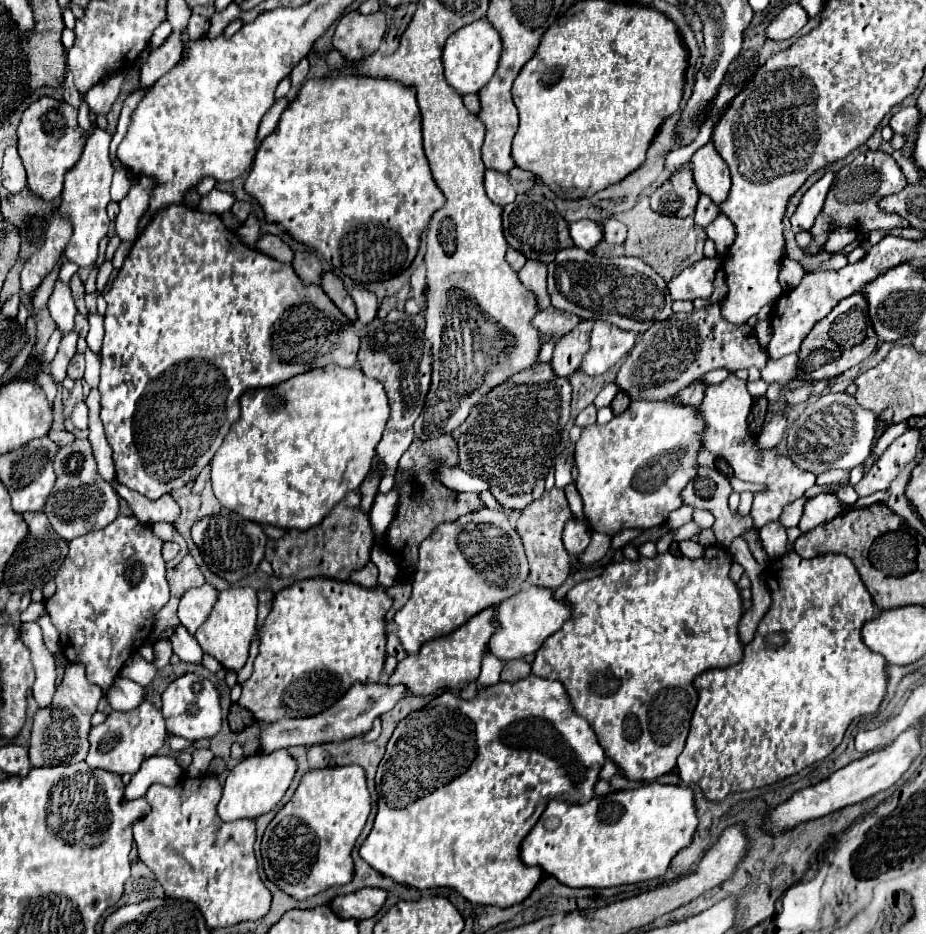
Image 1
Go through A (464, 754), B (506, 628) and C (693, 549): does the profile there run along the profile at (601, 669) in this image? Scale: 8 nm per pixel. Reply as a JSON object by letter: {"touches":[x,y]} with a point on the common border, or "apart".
{"A":{"touches":[575,710]},"B":{"touches":[561,627]},"C":{"touches":[695,557]}}

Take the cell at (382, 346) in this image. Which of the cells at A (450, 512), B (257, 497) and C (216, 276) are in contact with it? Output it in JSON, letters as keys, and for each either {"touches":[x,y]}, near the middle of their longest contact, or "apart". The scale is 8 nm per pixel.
{"A":{"touches":[398,462]},"B":{"touches":[388,403]},"C":{"touches":[359,345]}}

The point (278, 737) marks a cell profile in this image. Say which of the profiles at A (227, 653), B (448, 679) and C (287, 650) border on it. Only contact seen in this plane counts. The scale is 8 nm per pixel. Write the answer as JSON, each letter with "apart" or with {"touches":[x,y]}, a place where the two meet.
{"A":"apart","B":{"touches":[399,683]},"C":{"touches":[327,707]}}

